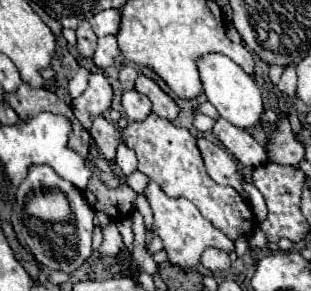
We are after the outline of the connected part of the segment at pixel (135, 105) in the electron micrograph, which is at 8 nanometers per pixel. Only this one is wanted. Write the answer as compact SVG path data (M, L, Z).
M125 91L123 109L125 109L125 117L129 121L143 121L151 113L151 101L137 91Z

